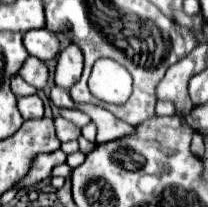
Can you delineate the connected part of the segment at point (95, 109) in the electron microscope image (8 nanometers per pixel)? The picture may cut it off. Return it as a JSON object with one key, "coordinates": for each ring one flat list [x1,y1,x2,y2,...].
{"coordinates":[[76,103,76,107,86,113,94,125,98,127,98,135,96,135,96,143,108,143,108,141,116,141,122,139,124,135,132,135,136,133,136,129,124,121,120,121,118,117,114,117,110,111,104,111,98,105,90,105,90,103]]}

